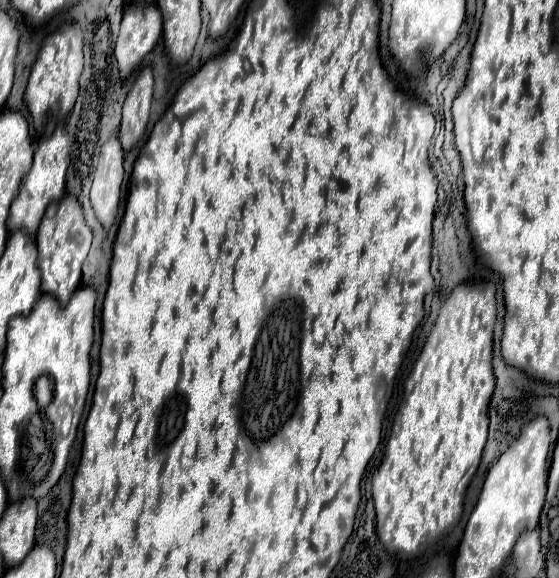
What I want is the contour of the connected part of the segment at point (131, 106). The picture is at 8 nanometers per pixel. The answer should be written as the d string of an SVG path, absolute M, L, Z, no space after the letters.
M144 68L134 86L130 88L124 110L122 110L122 126L120 126L120 142L128 152L144 134L152 104L152 70Z

